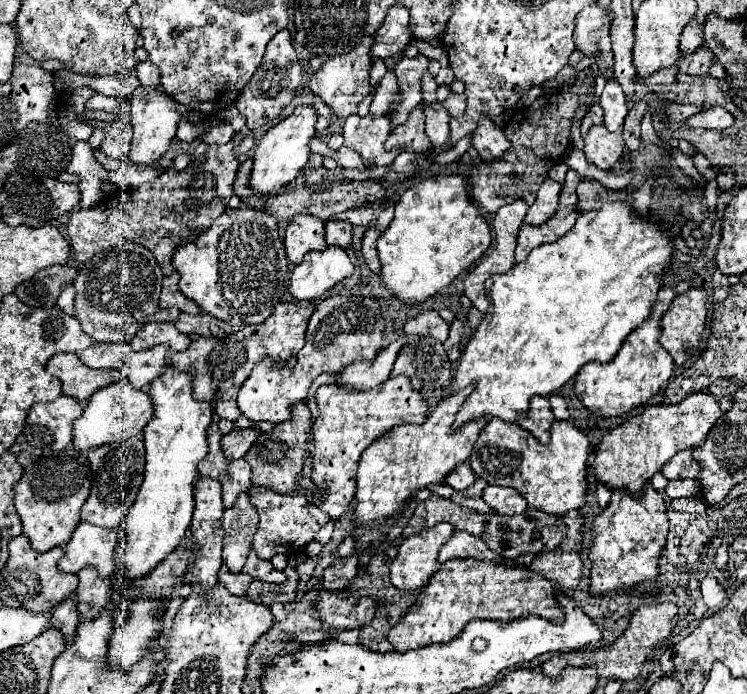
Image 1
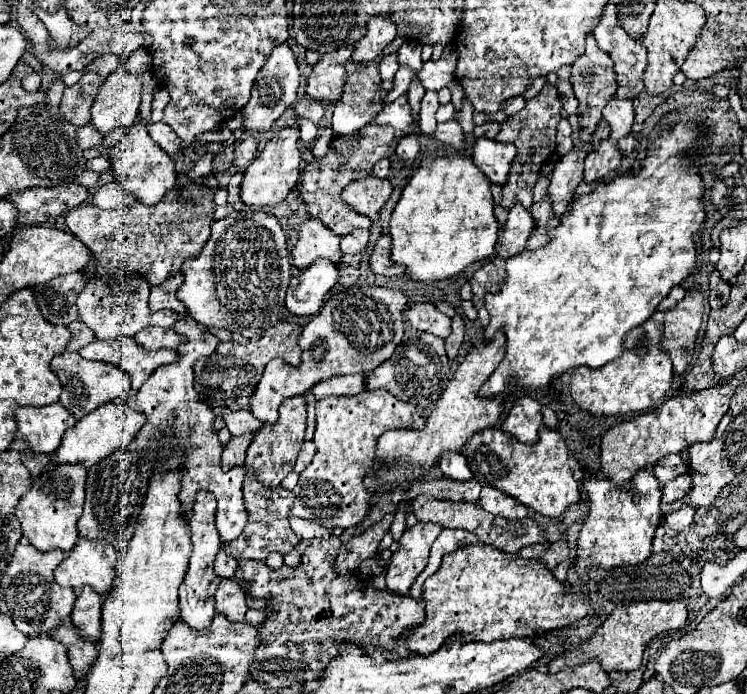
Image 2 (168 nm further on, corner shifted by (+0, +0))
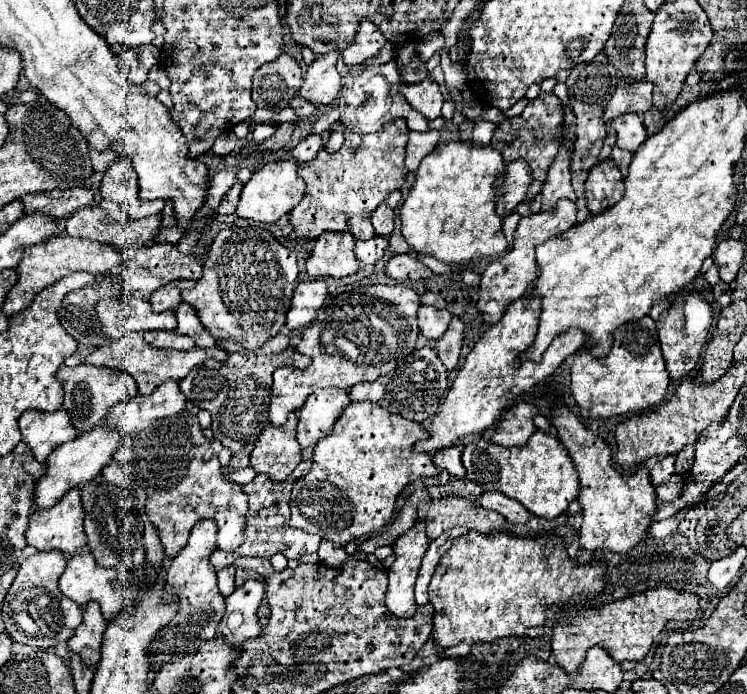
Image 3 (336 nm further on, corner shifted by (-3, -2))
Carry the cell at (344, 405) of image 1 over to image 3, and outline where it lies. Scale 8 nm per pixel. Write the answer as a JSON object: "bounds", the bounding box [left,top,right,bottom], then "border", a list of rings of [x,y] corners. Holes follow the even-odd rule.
{"bounds":[291,402,437,546],"border":[[[351,402],[341,416],[337,418],[337,424],[333,426],[333,432],[325,434],[313,452],[313,466],[307,476],[299,478],[293,484],[291,492],[291,526],[301,528],[311,534],[319,534],[323,540],[331,540],[337,546],[345,546],[347,542],[381,530],[393,514],[395,500],[401,494],[401,490],[419,480],[421,476],[435,476],[437,466],[433,460],[423,460],[423,454],[415,454],[411,448],[417,440],[429,438],[429,432],[413,420],[405,420],[399,414],[391,414],[389,410],[383,410],[379,404],[373,402]]]}

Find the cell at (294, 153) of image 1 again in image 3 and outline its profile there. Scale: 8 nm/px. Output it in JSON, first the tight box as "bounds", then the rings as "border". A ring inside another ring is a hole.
{"bounds":[237,158,305,224],"border":[[[295,158],[283,160],[283,162],[269,162],[263,164],[257,172],[253,172],[251,180],[243,186],[241,192],[241,200],[237,206],[237,216],[241,218],[251,218],[257,222],[265,222],[265,224],[273,224],[277,222],[283,214],[291,212],[303,198],[305,192],[305,182],[297,176],[297,162]]]}

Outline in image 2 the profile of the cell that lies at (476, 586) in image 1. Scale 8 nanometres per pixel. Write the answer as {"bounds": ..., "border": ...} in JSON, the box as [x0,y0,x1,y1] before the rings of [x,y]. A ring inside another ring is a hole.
{"bounds":[408,542,588,654],"border":[[[484,542],[462,546],[442,558],[442,566],[424,582],[424,602],[426,602],[426,622],[420,628],[410,630],[408,646],[414,654],[434,654],[444,642],[456,634],[462,634],[466,642],[494,642],[508,638],[536,636],[546,628],[564,628],[584,618],[586,608],[580,606],[580,596],[588,596],[588,588],[578,592],[566,588],[558,578],[538,560],[524,560],[520,554],[506,554]]]}

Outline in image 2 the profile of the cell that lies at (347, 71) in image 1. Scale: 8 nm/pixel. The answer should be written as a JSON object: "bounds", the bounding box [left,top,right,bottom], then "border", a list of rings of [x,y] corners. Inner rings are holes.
{"bounds":[306,46,350,102],"border":[[[350,46],[320,56],[320,60],[312,66],[312,74],[306,84],[306,94],[320,102],[336,102],[338,94],[342,94],[342,82],[346,80],[344,64],[346,60],[350,60],[350,56]]]}

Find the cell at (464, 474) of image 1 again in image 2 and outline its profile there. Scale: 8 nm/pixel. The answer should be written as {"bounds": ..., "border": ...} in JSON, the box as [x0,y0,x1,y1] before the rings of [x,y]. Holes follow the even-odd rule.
{"bounds":[438,450,472,480],"border":[[[446,450],[440,460],[438,460],[438,466],[442,468],[444,476],[452,478],[452,480],[470,480],[472,478],[472,472],[466,464],[466,458],[460,454],[460,452],[450,452]]]}

